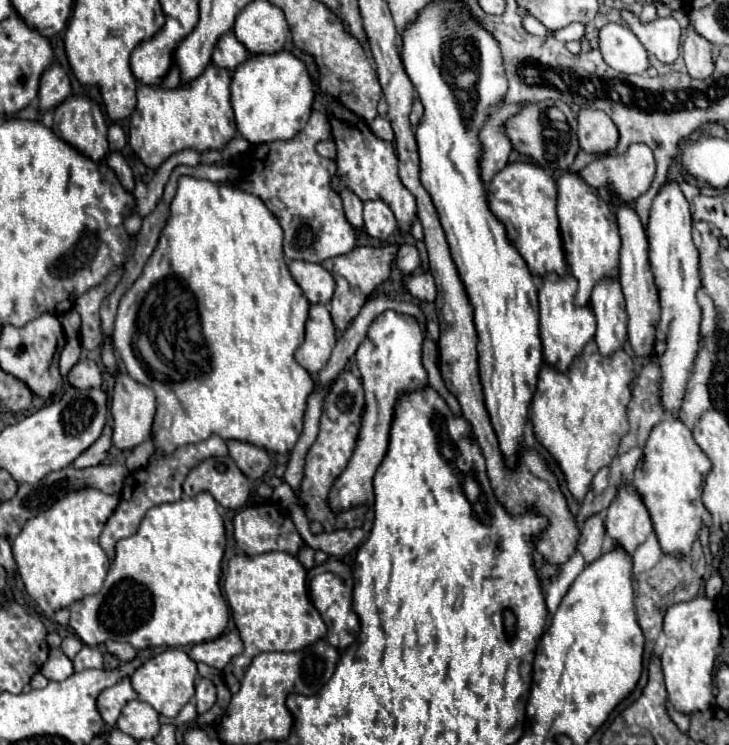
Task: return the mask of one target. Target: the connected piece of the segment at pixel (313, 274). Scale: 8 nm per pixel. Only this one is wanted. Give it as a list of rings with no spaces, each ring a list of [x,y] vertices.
[[[295,260],[289,264],[289,272],[311,304],[329,304],[331,302],[331,296],[335,290],[335,280],[321,264]]]

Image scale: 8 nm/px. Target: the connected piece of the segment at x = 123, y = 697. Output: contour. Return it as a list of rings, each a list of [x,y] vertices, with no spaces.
[[[123,680],[107,690],[103,690],[97,698],[97,708],[99,708],[99,714],[103,716],[103,720],[113,728],[123,706],[131,700],[137,698],[137,692],[131,688],[131,682],[129,680]]]

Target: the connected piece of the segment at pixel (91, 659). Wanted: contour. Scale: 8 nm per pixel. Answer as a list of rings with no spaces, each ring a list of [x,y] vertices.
[[[83,646],[81,652],[73,658],[73,666],[75,666],[75,672],[87,670],[87,668],[101,668],[103,666],[103,654],[97,648]]]

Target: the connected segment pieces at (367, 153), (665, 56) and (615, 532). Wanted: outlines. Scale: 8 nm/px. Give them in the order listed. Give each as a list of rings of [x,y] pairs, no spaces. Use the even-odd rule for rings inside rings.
[[[329,104],[327,108],[329,114],[329,122],[331,122],[331,132],[333,132],[333,140],[337,144],[337,172],[331,180],[331,188],[335,188],[335,192],[339,194],[341,190],[351,190],[353,194],[359,196],[359,200],[375,200],[381,198],[383,202],[389,204],[391,212],[397,218],[397,226],[401,234],[409,234],[411,232],[411,224],[413,220],[417,220],[415,216],[415,196],[411,196],[411,192],[407,192],[407,188],[403,188],[403,182],[397,176],[397,154],[395,154],[395,146],[391,142],[379,140],[369,126],[365,124],[363,118],[359,118],[357,114],[349,112],[347,108],[339,106],[339,104]]]
[[[623,12],[623,20],[645,46],[645,50],[663,64],[673,64],[679,58],[679,44],[681,44],[681,28],[673,16],[655,18],[649,24],[639,24],[639,18],[631,12]]]
[[[627,486],[619,490],[617,500],[609,506],[605,530],[613,544],[623,548],[629,556],[633,556],[637,546],[653,532],[647,508],[635,492],[627,492]]]

